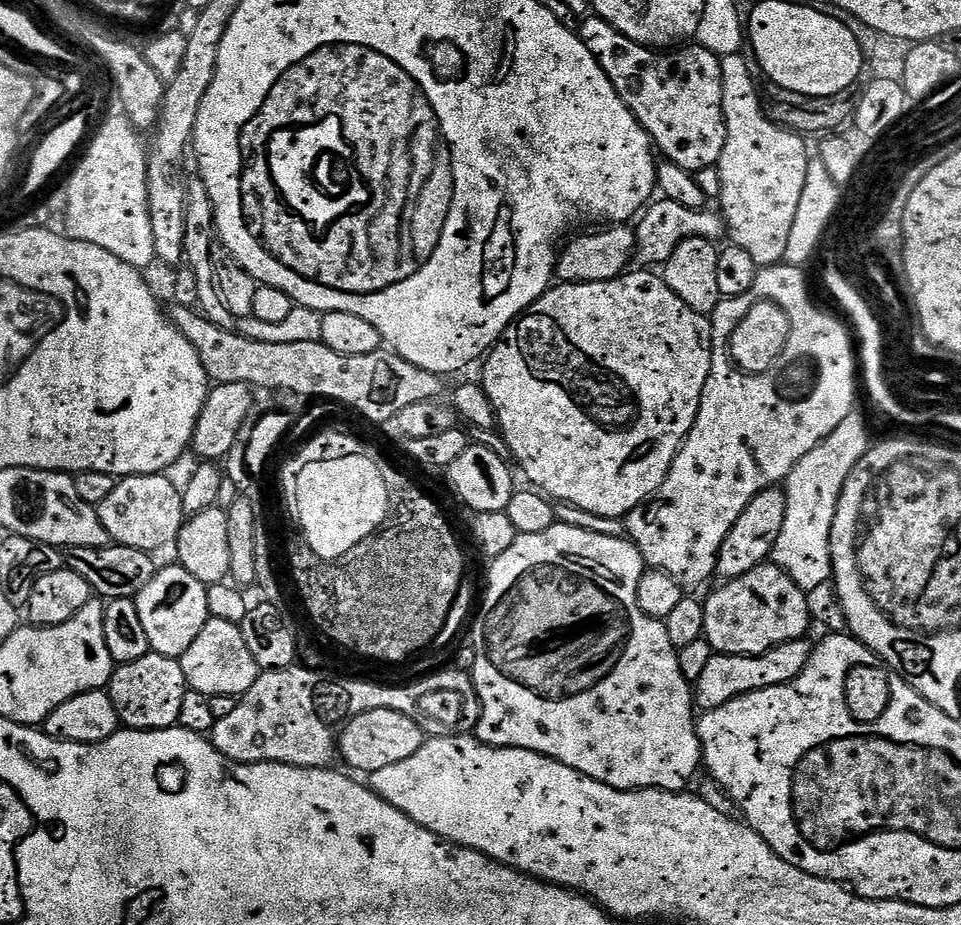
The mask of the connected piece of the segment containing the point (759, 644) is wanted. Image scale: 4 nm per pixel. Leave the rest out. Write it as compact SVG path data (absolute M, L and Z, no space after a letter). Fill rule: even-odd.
M765 562L738 578L721 583L704 605L704 634L713 653L721 656L757 656L779 644L805 635L810 617L805 589L799 588L777 564Z

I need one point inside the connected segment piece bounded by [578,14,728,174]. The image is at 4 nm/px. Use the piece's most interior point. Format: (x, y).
(676, 96)

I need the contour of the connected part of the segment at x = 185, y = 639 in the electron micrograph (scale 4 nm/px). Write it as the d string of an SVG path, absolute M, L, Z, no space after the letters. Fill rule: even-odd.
M172 562L169 568L157 567L150 582L142 587L134 599L138 618L146 630L149 649L163 656L173 658L183 656L186 650L190 650L190 642L194 642L194 638L198 638L198 634L202 634L202 626L206 626L206 622L210 618L207 587L198 578L194 578L194 574L190 574L176 562Z

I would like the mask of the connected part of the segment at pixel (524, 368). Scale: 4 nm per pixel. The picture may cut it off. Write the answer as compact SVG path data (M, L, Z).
M652 270L625 271L613 280L602 282L586 282L585 284L557 283L542 293L525 312L521 312L511 326L500 336L500 341L487 353L484 364L484 380L482 387L492 407L495 423L500 424L500 432L504 435L504 444L512 451L511 459L520 463L524 476L533 489L561 504L571 504L590 514L627 517L639 504L659 493L662 482L668 476L670 466L674 462L680 445L688 437L694 426L698 406L702 398L702 390L706 386L706 378L712 369L712 321L707 316L698 314L686 306L672 290L666 286L663 275Z

